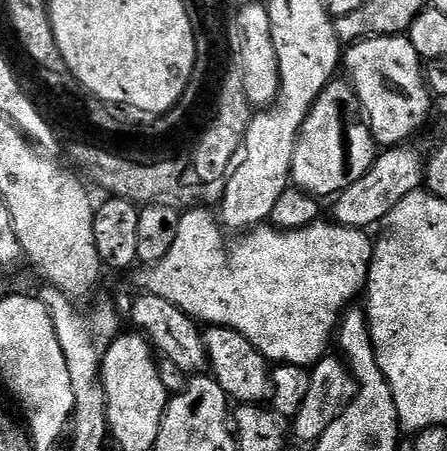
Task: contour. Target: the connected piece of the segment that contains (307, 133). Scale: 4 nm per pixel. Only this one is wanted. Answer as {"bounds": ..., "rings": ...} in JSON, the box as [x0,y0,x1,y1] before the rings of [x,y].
{"bounds":[291,81,378,197],"rings":[[[333,81],[328,83],[326,89],[322,89],[322,93],[316,98],[316,103],[310,109],[300,135],[296,138],[291,182],[307,195],[335,197],[350,185],[354,185],[354,181],[366,177],[366,173],[374,165],[377,154],[378,144],[372,137],[372,126],[362,114],[362,108],[352,84],[347,81],[341,81],[341,83]]]}

